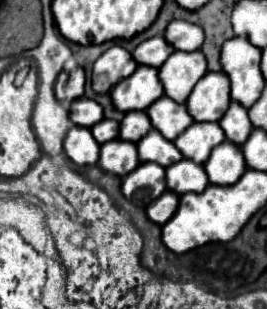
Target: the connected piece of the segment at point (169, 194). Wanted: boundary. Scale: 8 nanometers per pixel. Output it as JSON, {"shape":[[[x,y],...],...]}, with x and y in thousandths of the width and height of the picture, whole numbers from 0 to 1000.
{"shape":[[[622,615],[622,628],[607,628],[607,641],[592,641],[592,654],[569,654],[554,667],[554,706],[584,725],[622,725],[644,699],[652,699],[652,680],[667,673],[667,647],[674,634],[652,628],[644,615]]]}

